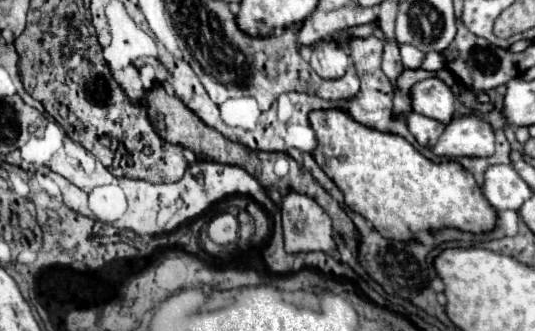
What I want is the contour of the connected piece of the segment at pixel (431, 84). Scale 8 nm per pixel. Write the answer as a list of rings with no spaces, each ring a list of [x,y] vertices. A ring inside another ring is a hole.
[[[439,77],[415,83],[411,87],[411,103],[415,113],[437,119],[445,125],[449,125],[455,115],[455,95]]]

